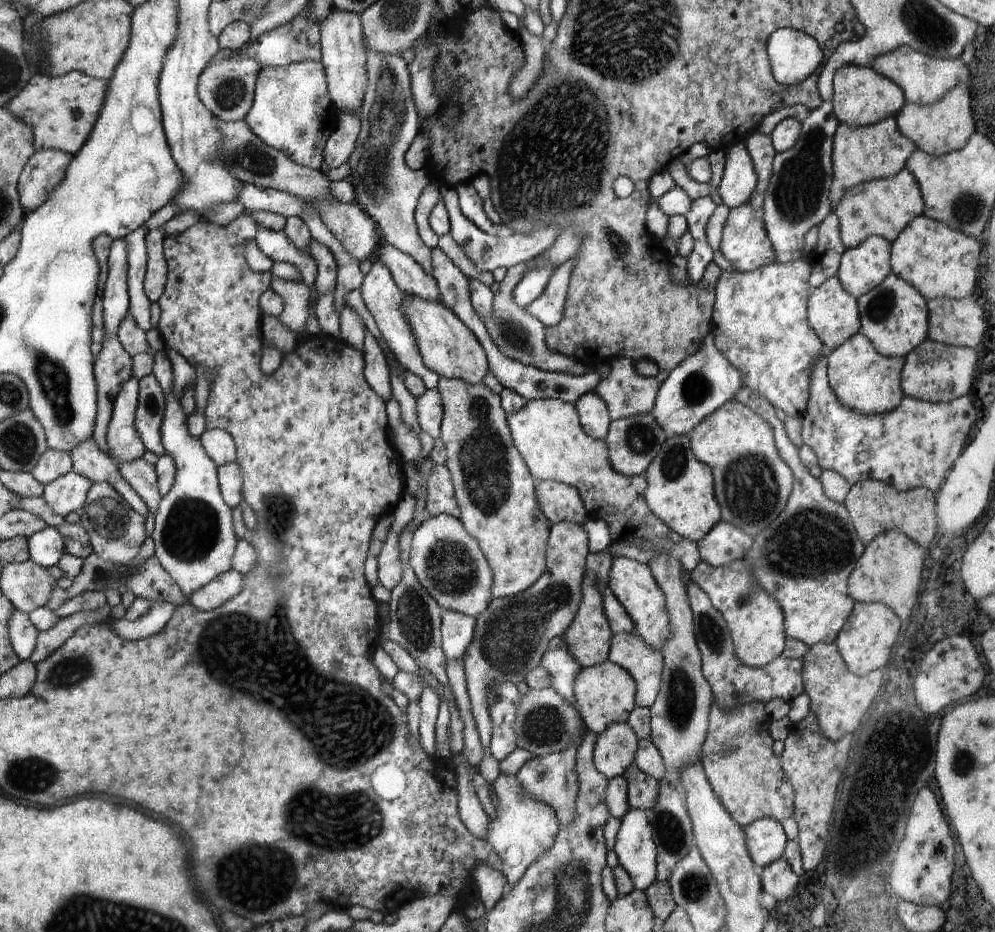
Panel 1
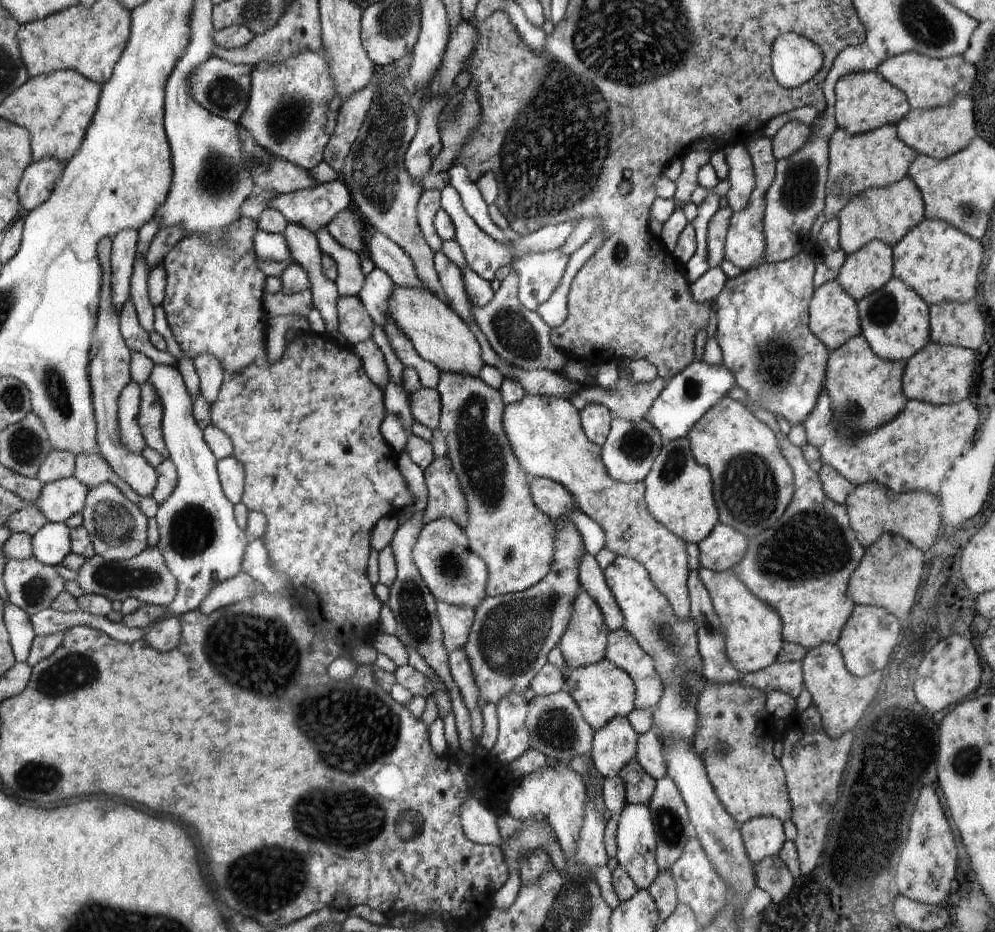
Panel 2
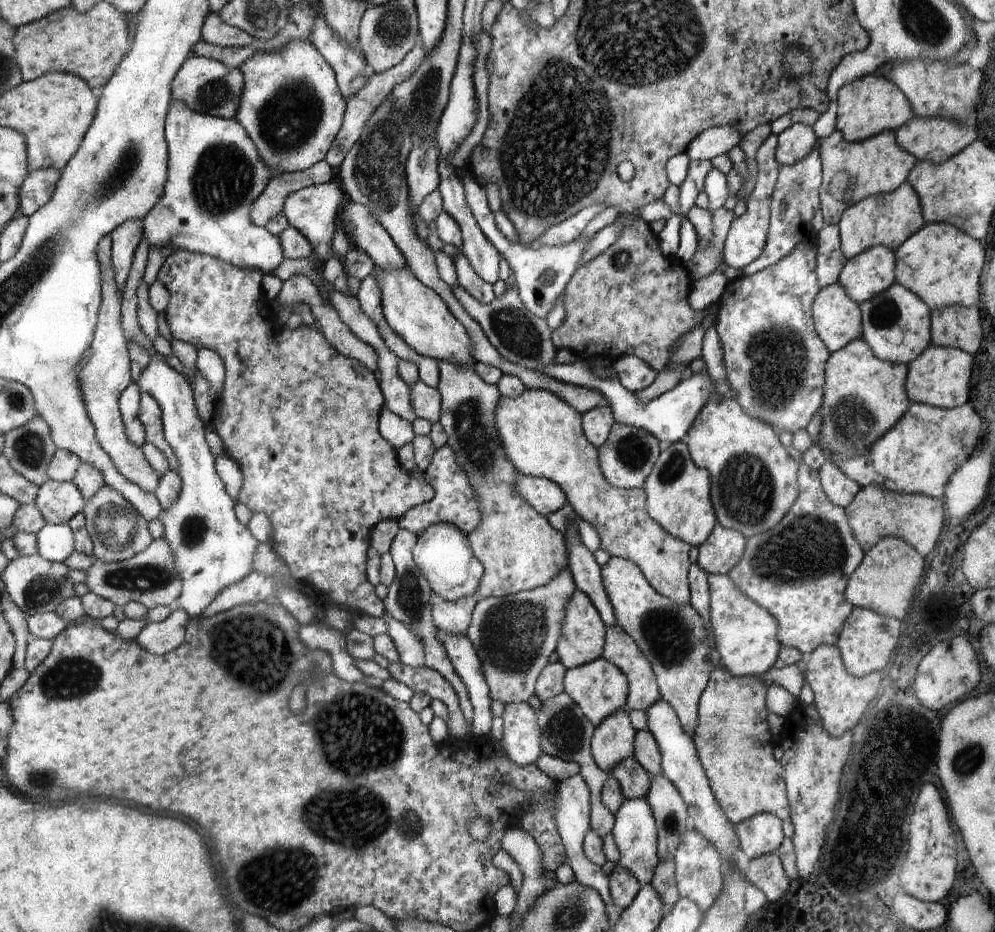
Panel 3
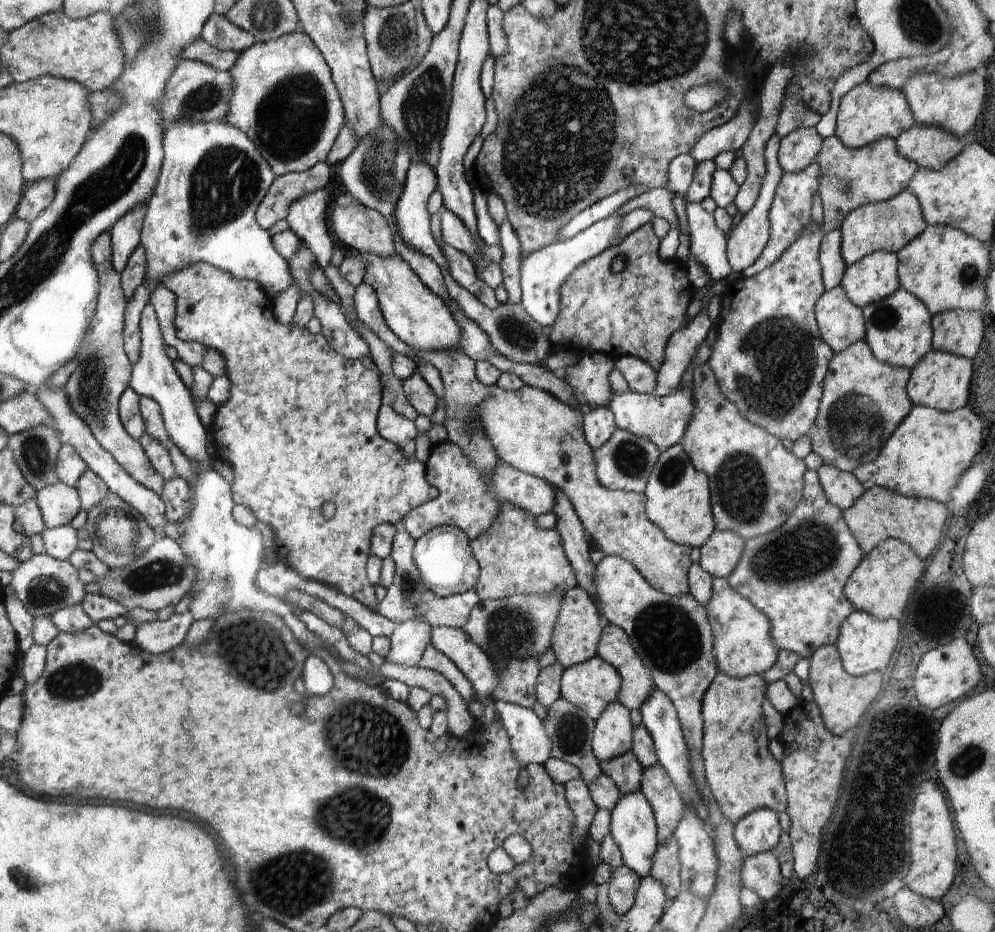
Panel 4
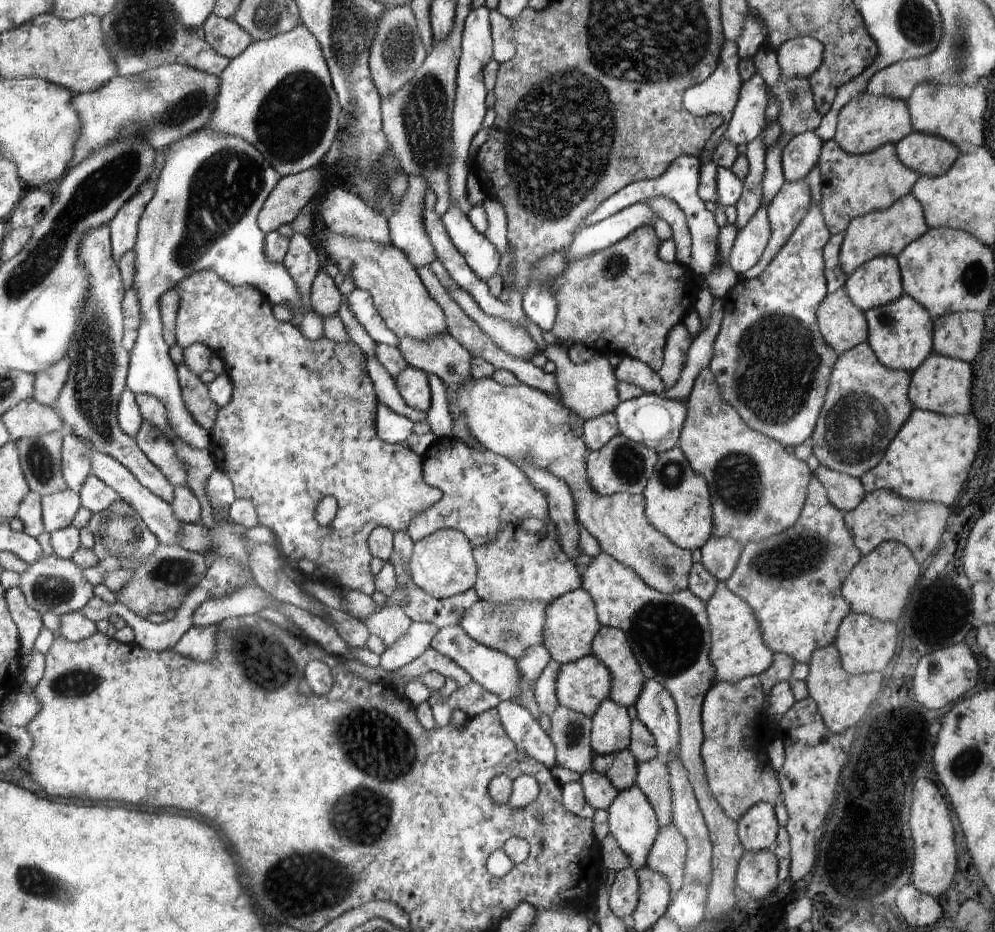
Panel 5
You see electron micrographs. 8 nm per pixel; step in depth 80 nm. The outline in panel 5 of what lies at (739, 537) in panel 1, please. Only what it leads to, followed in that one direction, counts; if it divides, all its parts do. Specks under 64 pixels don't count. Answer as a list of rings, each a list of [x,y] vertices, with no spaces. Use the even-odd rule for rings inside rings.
[[[712,535],[701,548],[701,563],[717,581],[732,576],[743,546],[730,537],[718,538]]]

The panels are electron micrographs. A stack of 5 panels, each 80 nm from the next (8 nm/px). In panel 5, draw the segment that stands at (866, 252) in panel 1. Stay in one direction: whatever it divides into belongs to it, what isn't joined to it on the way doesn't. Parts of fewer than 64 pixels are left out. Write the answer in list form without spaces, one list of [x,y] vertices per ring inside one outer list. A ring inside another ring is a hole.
[[[878,255],[866,261],[846,279],[844,288],[862,313],[897,301],[904,294],[897,257]]]

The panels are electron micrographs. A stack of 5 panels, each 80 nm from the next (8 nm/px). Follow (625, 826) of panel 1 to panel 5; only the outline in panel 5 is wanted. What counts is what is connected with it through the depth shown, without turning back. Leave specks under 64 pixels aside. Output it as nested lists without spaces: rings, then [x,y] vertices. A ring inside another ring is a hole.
[[[636,784],[629,786],[625,791],[619,791],[618,796],[606,811],[609,820],[609,833],[614,836],[618,846],[630,858],[634,870],[646,865],[646,859],[653,842],[659,833],[660,826],[656,813],[640,787]]]

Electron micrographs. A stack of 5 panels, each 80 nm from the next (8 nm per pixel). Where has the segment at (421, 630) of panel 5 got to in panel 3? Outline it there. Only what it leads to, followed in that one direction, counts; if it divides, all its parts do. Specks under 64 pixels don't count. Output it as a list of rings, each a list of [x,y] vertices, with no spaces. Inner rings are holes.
[[[384,612],[382,617],[388,624],[387,634],[394,640],[394,644],[398,648],[400,663],[418,668],[425,667],[422,640],[418,640],[418,636],[414,636],[414,632],[410,628],[394,620],[388,612]]]

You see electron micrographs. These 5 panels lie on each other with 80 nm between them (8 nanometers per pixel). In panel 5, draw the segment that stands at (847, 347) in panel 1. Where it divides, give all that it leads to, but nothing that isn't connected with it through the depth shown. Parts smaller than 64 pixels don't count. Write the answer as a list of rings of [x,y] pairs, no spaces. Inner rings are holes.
[[[867,342],[839,353],[825,403],[811,434],[813,455],[819,464],[858,478],[874,468],[912,412],[908,396],[911,375],[904,369],[895,371],[880,364]]]

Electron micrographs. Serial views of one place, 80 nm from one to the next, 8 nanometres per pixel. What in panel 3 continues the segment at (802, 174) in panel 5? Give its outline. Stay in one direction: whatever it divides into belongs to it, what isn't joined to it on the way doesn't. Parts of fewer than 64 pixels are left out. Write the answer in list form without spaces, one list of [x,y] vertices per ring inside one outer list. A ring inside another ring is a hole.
[[[797,123],[782,130],[777,140],[775,156],[778,164],[790,165],[806,158],[812,152],[816,140],[819,139],[812,131],[812,127]]]

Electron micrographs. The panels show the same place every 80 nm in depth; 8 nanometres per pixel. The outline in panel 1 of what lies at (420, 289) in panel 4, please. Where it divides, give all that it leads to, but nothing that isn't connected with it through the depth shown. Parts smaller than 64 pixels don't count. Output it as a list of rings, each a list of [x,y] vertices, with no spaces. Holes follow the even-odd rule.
[[[410,295],[406,306],[402,306],[410,328],[414,332],[418,351],[422,356],[424,366],[439,377],[458,379],[466,384],[482,384],[488,373],[486,354],[474,334],[439,301],[428,302],[416,295]]]

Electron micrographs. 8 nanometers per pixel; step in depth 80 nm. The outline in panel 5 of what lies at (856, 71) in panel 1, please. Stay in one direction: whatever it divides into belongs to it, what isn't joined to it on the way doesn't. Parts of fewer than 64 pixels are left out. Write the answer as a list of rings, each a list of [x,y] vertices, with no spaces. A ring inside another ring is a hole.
[[[868,92],[852,97],[838,113],[834,140],[851,155],[872,152],[882,145],[900,142],[912,133],[913,124],[907,103],[890,97],[877,97]]]

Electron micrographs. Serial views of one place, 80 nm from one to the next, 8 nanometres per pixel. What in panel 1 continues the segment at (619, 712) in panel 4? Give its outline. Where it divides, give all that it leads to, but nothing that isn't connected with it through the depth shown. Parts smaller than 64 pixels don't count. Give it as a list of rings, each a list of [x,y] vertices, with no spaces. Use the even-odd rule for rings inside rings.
[[[627,722],[610,724],[596,739],[594,766],[608,781],[622,776],[635,762],[638,741],[639,738]]]

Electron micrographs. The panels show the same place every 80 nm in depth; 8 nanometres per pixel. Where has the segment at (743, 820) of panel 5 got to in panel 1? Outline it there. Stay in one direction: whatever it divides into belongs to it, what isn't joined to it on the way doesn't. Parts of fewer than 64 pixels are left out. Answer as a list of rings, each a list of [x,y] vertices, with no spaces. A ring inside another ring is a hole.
[[[762,817],[743,827],[743,831],[754,864],[765,867],[783,856],[788,840],[781,822]]]

